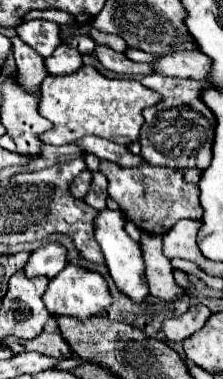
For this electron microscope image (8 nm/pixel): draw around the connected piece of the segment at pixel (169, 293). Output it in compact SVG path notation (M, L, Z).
M142 235L140 239L142 257L146 265L146 279L150 287L150 295L154 299L160 299L164 303L176 301L186 291L176 285L172 275L172 265L162 253L162 239L152 235Z

